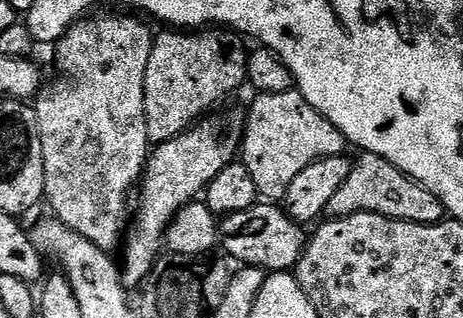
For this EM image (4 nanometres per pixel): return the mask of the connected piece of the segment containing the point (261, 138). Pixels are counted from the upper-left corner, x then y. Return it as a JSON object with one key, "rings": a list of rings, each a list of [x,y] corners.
{"rings":[[[296,89],[288,93],[258,95],[255,100],[246,115],[246,132],[240,135],[240,162],[246,167],[263,200],[281,200],[300,169],[308,169],[308,165],[317,159],[327,159],[347,150],[346,138],[319,111],[312,109],[312,105],[308,105],[308,101]]]}

